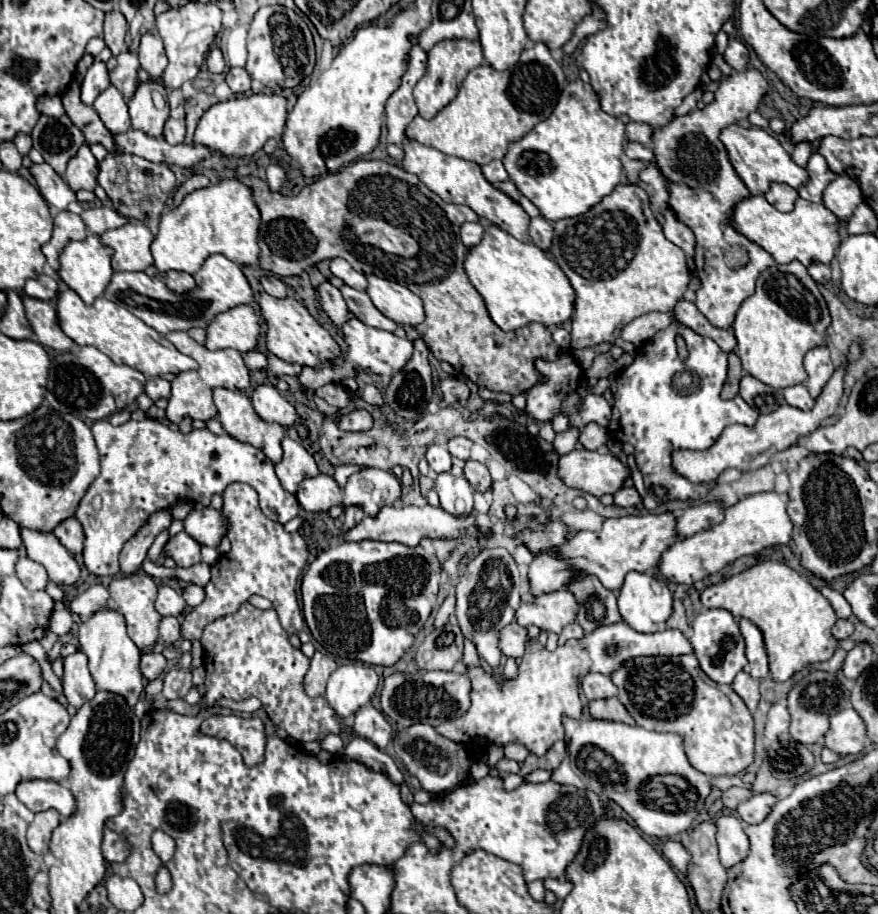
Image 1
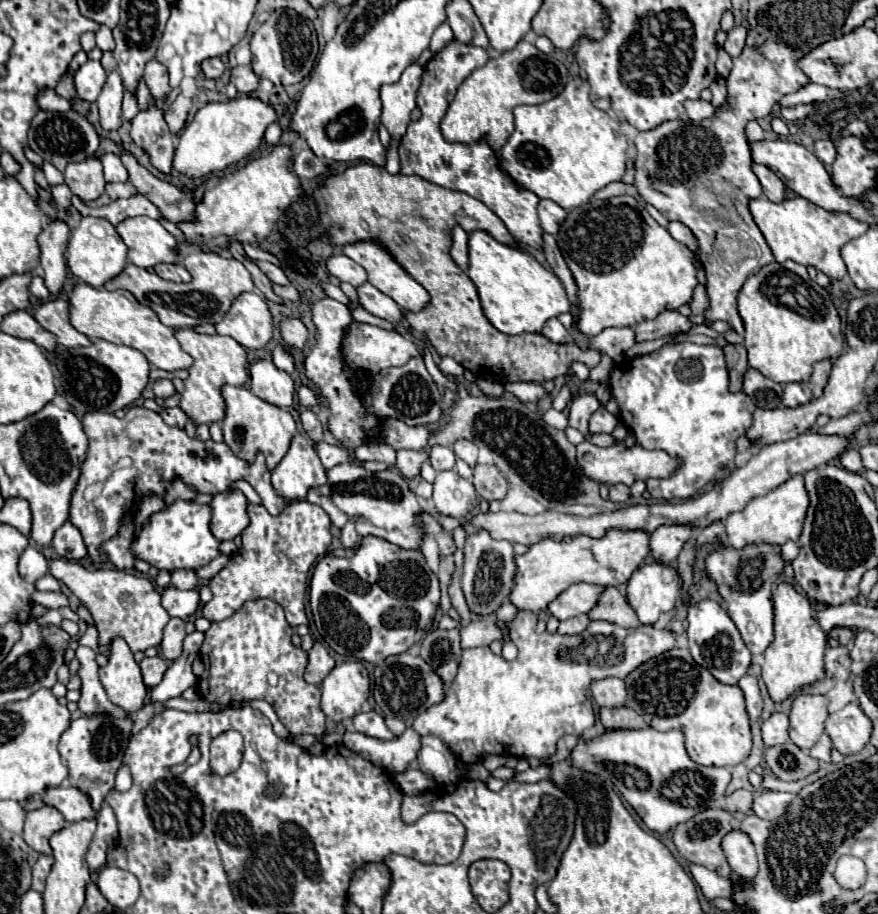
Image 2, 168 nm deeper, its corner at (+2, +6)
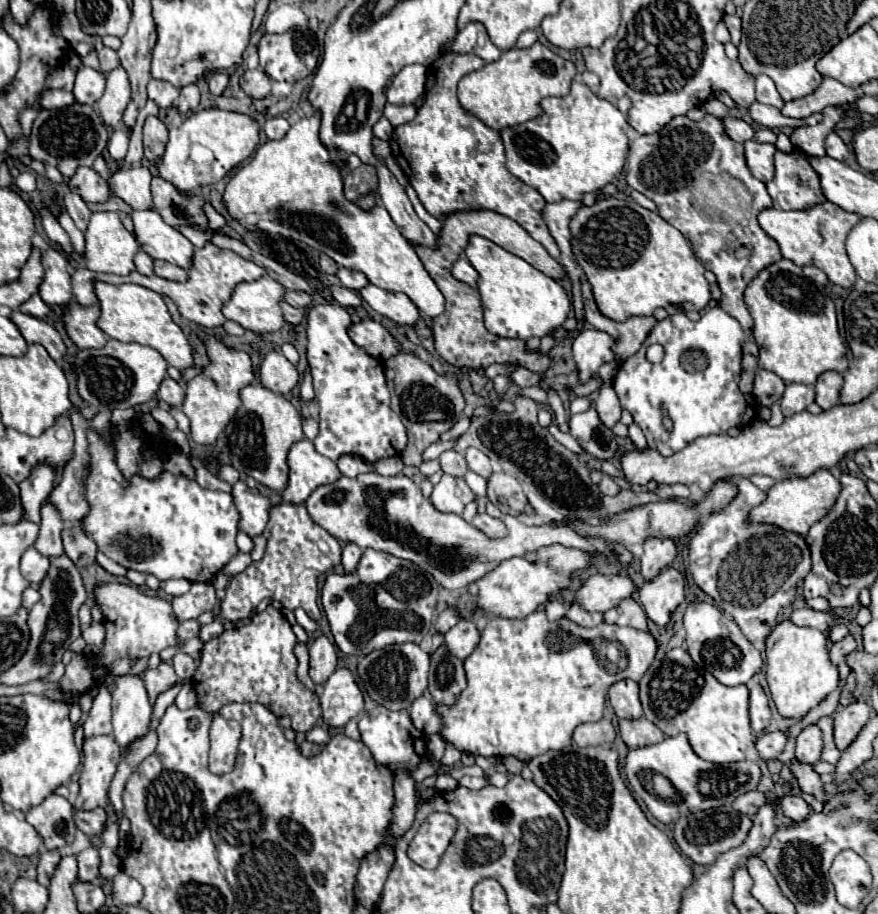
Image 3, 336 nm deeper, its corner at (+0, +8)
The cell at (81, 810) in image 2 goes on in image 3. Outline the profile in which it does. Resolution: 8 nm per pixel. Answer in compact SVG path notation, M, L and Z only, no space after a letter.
M74 808L74 822L86 836L94 836L94 834L102 832L102 828L106 824L106 812L102 808L94 808L94 810L76 810Z

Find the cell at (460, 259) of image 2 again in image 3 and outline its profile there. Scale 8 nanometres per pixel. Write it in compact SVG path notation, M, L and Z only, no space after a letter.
M460 256L460 258L454 262L452 274L454 274L454 278L458 278L458 280L462 280L462 282L466 282L466 284L470 284L470 286L476 288L478 272L472 268L472 264L470 264L464 256Z

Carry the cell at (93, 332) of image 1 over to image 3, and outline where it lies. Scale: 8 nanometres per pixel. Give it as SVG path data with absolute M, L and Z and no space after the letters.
M96 282L94 294L96 294L98 306L100 306L100 318L98 318L96 326L108 338L150 346L162 354L162 358L168 362L168 366L174 366L178 370L186 370L194 364L192 346L188 344L188 338L184 336L180 326L170 318L166 302L158 292L152 292L138 284L114 286L114 284L106 284L106 282Z

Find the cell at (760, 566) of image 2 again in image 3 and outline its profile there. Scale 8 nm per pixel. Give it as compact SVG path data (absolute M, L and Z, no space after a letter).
M748 478L734 480L734 482L738 486L736 498L722 512L704 518L690 540L690 554L688 554L690 572L694 576L694 582L708 596L714 598L716 606L720 606L726 614L734 618L734 622L750 642L764 642L766 636L776 626L780 614L784 612L784 606L790 606L790 602L794 600L796 582L804 578L806 572L810 570L810 550L804 538L798 534L792 534L768 524L748 524L746 522L748 512L754 506L758 506L766 494L760 488L756 488Z

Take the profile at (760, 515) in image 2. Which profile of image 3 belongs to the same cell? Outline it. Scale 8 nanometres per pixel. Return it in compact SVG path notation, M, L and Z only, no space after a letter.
M820 468L814 472L814 476L792 476L790 480L776 482L768 492L766 500L758 504L754 510L750 510L748 522L750 524L774 524L776 528L794 532L798 536L806 536L810 526L818 522L826 512L830 512L832 504L836 502L836 496L840 492L838 478L830 472Z

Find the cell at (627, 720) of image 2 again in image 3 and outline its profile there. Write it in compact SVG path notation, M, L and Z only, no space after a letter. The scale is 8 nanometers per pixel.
M644 716L638 720L618 720L618 732L628 748L656 744L664 738L664 732Z

